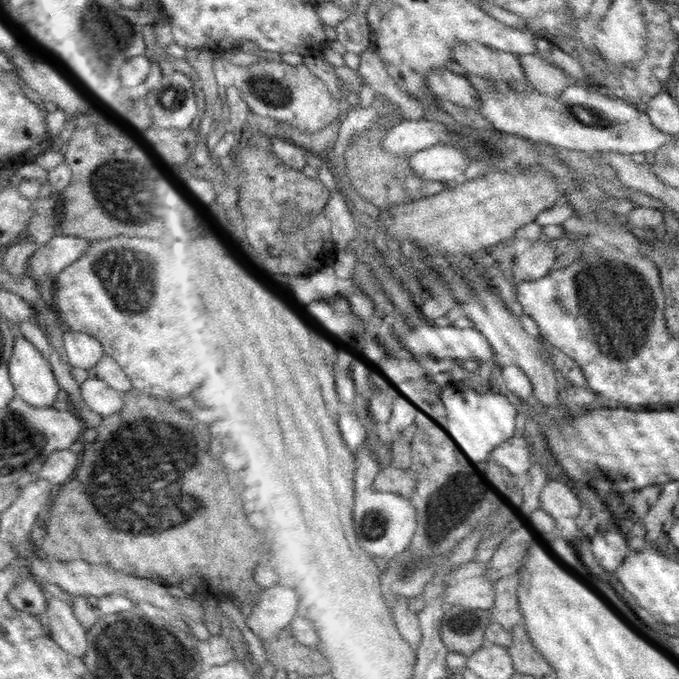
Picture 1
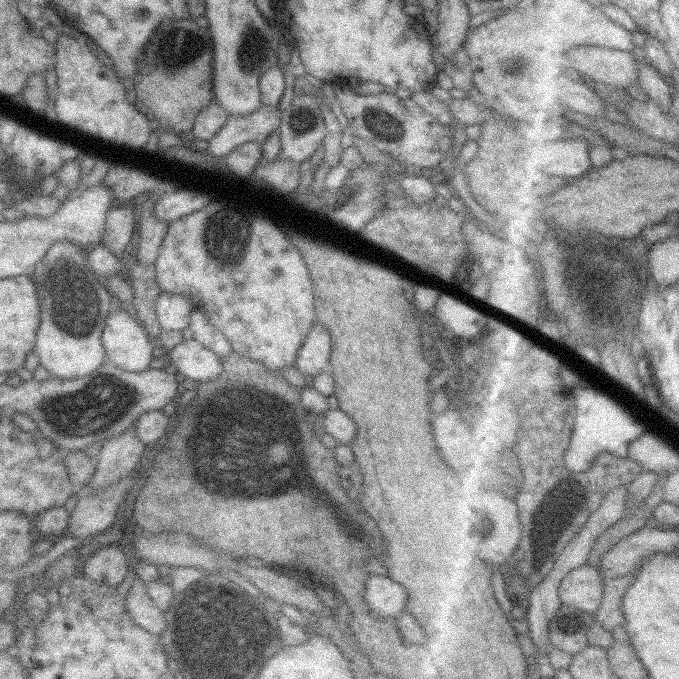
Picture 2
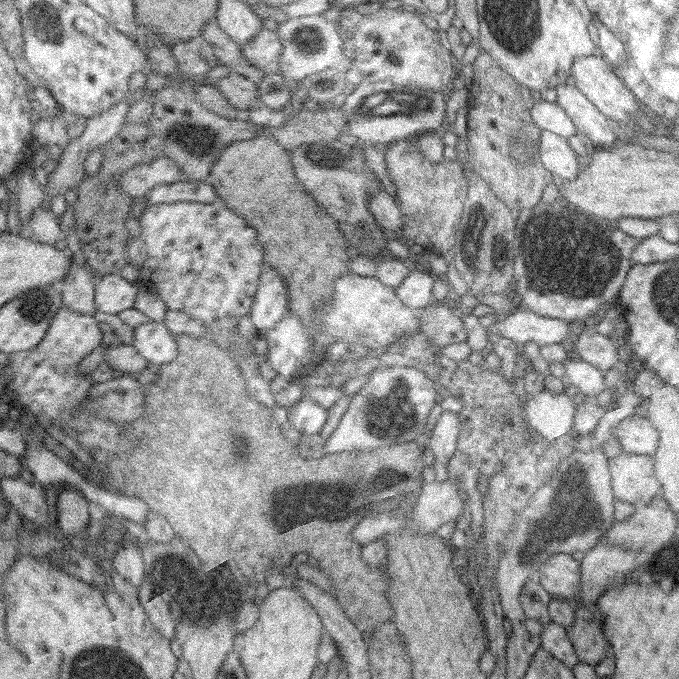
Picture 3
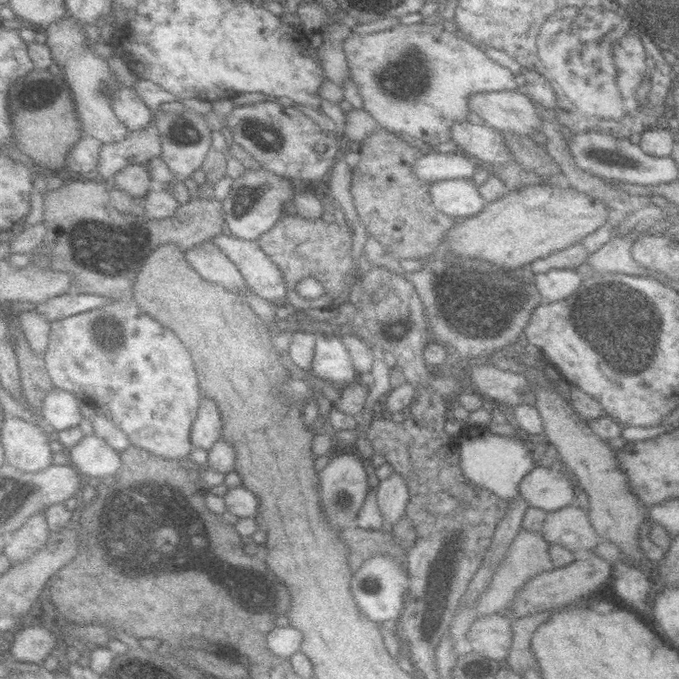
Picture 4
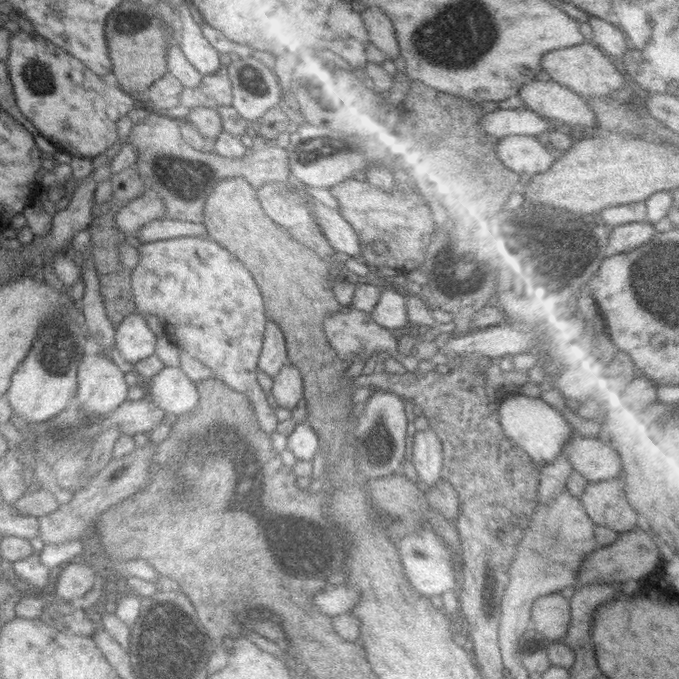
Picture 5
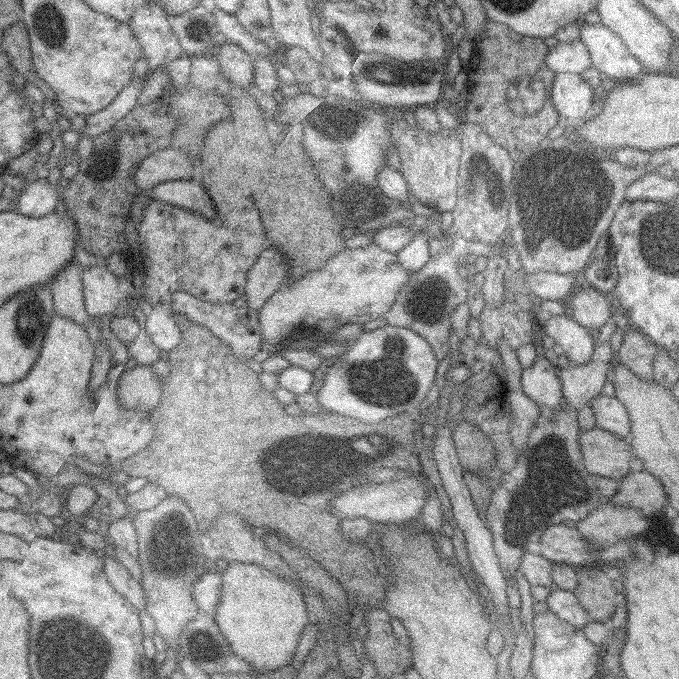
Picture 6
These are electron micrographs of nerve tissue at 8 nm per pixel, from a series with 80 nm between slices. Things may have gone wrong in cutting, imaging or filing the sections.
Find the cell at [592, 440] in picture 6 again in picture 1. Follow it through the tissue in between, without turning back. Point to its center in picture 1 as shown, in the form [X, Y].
[559, 501]

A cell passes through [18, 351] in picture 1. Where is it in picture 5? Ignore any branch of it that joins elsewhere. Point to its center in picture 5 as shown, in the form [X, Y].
[103, 390]

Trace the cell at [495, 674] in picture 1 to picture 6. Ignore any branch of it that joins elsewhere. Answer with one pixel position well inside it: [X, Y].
[565, 604]

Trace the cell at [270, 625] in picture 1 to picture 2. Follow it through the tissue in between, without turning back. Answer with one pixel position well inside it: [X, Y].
[387, 597]

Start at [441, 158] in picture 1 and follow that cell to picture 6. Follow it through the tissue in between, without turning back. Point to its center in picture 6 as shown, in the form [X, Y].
[575, 102]

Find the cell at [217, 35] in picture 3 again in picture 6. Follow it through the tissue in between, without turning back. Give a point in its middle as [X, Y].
[234, 30]

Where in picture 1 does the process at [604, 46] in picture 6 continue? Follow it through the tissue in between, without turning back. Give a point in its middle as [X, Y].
[444, 84]

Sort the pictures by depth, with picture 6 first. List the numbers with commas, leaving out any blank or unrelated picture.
6, 3, 5, 4, 2, 1

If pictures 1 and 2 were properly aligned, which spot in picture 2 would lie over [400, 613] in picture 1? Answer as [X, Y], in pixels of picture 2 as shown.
[512, 615]

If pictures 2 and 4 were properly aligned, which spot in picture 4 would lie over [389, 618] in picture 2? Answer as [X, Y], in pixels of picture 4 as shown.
[283, 664]

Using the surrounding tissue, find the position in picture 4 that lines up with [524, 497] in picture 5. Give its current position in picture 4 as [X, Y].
[483, 532]

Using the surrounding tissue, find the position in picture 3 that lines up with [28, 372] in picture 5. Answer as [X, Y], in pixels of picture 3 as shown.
[4, 312]

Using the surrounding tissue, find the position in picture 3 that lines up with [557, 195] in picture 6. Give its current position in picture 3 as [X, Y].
[564, 253]

